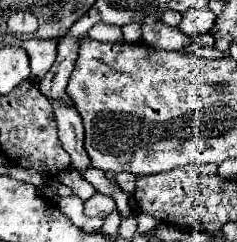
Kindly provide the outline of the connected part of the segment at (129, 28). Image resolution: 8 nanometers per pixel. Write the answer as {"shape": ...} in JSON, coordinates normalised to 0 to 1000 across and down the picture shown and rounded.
{"shape":[[[557,91],[557,99],[515,107],[515,132],[523,132],[523,165],[532,165],[532,174],[574,174],[574,165],[599,165],[591,91]]]}

